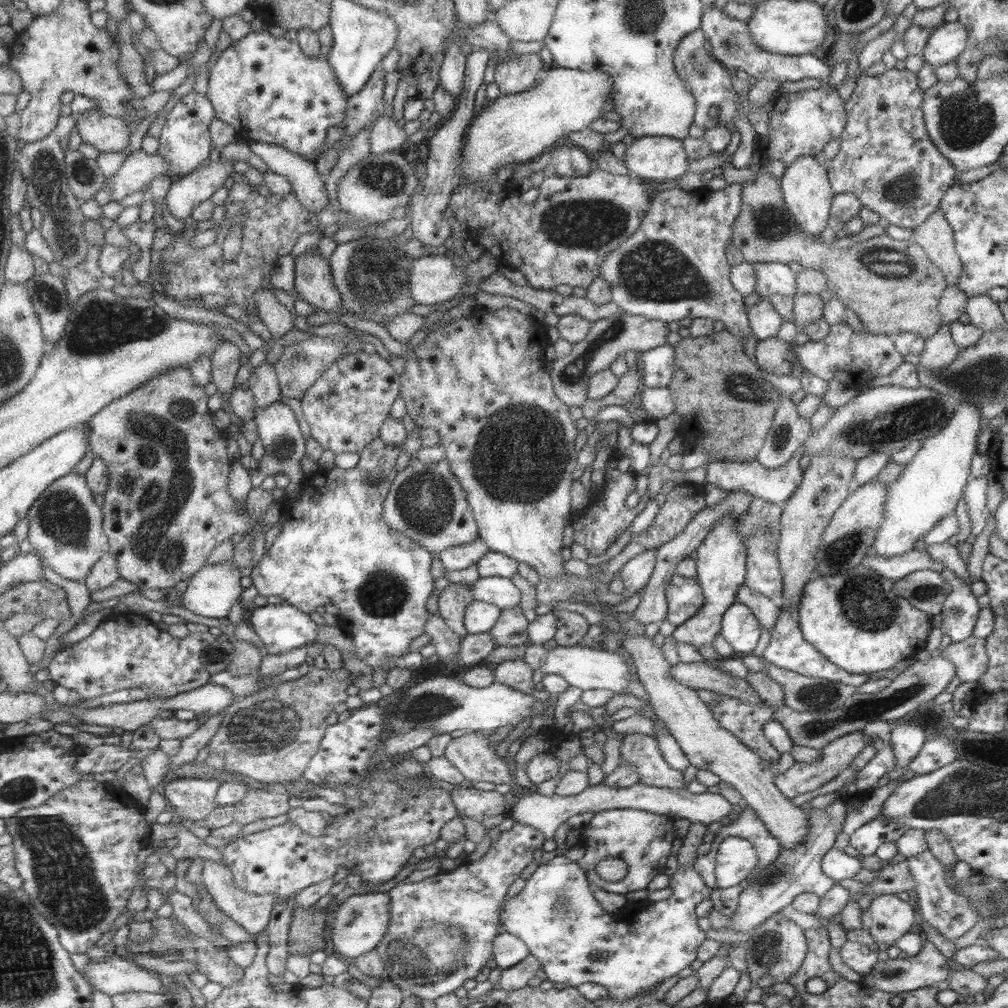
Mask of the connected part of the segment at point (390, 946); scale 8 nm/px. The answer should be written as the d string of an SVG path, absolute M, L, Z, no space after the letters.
M515 822L511 829L500 832L499 838L493 845L490 845L488 851L483 854L477 861L465 860L463 864L458 865L456 868L451 870L440 870L432 877L424 878L419 882L398 882L389 891L389 923L387 923L387 931L383 934L383 939L377 944L375 948L376 952L383 962L383 977L389 979L399 990L402 991L403 996L415 995L420 999L435 1000L438 996L453 993L457 988L461 988L463 983L467 979L474 979L477 974L480 973L481 969L487 964L487 960L492 958L492 944L493 938L497 936L497 927L499 924L499 912L501 912L501 906L505 901L505 893L507 887L519 877L519 872L533 860L533 852L537 848L541 848L544 841L542 832L539 832L536 828L525 826Z

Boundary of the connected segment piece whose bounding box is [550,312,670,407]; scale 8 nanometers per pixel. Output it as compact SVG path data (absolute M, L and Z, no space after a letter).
M623 312L591 322L585 338L572 344L567 355L551 362L550 379L555 396L568 407L580 407L588 398L587 380L593 373L607 369L617 356L624 355L627 350L633 350L638 355L665 344L669 332L667 325L660 320L647 320L645 317Z

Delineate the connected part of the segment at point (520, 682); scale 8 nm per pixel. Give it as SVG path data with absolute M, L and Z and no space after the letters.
M503 660L491 666L494 681L509 688L530 694L534 689L531 681L532 668L523 660Z

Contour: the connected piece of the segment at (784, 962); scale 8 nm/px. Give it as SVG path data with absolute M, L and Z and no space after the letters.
M779 912L759 924L746 942L741 944L741 948L745 949L747 973L751 985L760 987L766 992L769 992L772 985L785 983L791 975L795 975L803 963L805 954L807 954L803 930L793 921L780 916Z

